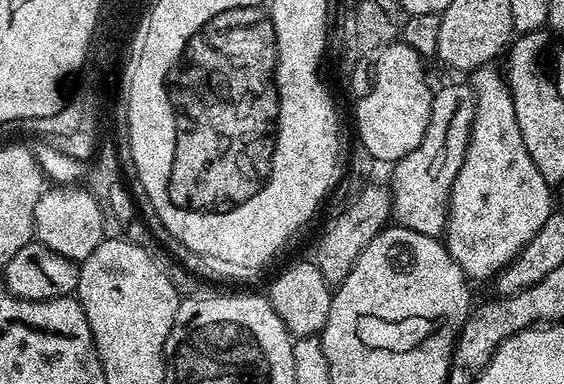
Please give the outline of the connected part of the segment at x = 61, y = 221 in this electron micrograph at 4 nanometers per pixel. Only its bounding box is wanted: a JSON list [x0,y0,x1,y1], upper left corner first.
[33,187,105,263]

